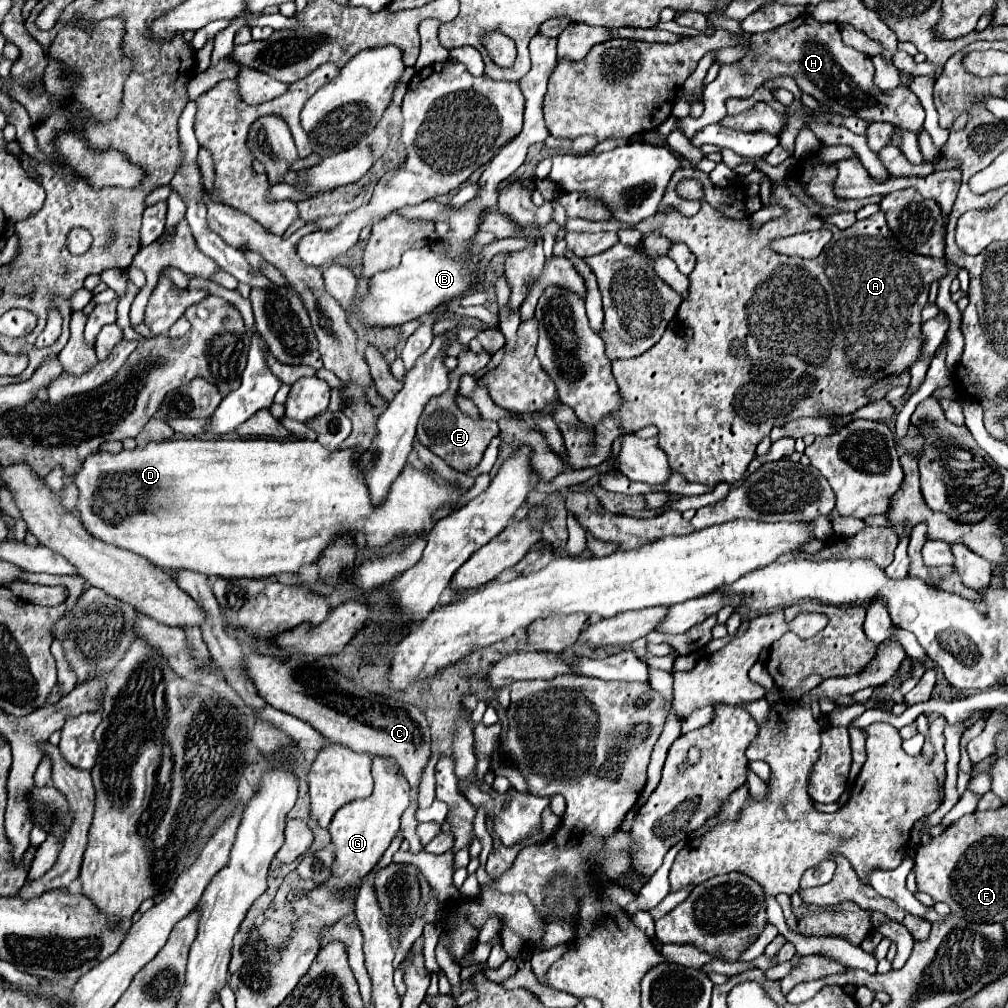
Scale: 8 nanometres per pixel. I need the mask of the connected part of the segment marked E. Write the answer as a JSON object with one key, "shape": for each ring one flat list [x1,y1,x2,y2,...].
{"shape":[[483,324,480,328,462,327,458,330,457,340,465,347,459,355,459,365,455,371,449,373,449,379,451,379,451,385,449,389,439,395,439,397,433,397,429,403,425,406,423,415,419,419,416,435,419,437,419,441,431,449,435,455,439,455,447,465,451,465,453,469,459,469,459,471,469,471,473,467,479,465,479,461,483,459,483,453,489,445,489,441,499,435,499,427,495,421,487,421,487,419,471,419,469,415,465,415,457,405,455,405,455,393,459,393,459,381,463,375,475,375,479,369,483,369,491,355,487,353,473,353,469,348,470,341,477,336,477,334,485,329,489,328,486,324]]}

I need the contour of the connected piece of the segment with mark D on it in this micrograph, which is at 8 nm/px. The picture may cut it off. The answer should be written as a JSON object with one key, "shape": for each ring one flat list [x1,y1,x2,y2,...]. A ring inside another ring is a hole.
{"shape":[[169,439,163,443,149,443,147,447,137,447,133,451,121,451,117,455,99,451,97,455,91,455,85,459,83,469,79,475,75,475,75,485,79,489,79,517,85,529,111,545,117,545,121,549,135,551,137,555,143,555,153,565,161,569,189,569,197,571,209,577,271,577,279,573,299,573,301,565,309,565,319,561,319,555,323,555,323,547,331,543,331,535,335,531,351,531,351,537,357,533,363,533,365,547,379,549,395,539,409,539,409,537,421,537,427,535,433,525,437,523,433,519,433,513,445,505,455,507,463,495,467,493,461,489,459,483,439,483,437,473,429,467,417,469,413,465,405,465,401,475,391,485,391,491,387,493,387,499,379,503,379,507,371,507,371,495,367,491,367,479,363,479,363,469,359,467,359,459,353,459,355,451,327,451,319,441,307,441,307,439]]}

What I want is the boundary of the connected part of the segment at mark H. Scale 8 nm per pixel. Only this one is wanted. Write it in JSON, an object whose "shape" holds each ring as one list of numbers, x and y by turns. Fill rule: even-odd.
{"shape":[[803,15,785,23,783,27,777,27,777,31,751,35,749,43,753,45,753,51,745,59,732,64,721,64,717,79,703,89,703,115,699,119,691,116,679,119,679,128,685,131,687,137,695,135,703,125,717,123,727,117,725,99,749,97,765,79,777,75,791,75,803,93,809,93,829,111,841,117,855,115,867,121,889,121,895,127,913,133,919,133,923,129,925,111,921,105,909,105,909,111,905,111,905,105,893,105,893,111,887,109,891,95,885,95,873,83,875,69,871,59,865,53,843,45,837,23,819,23,809,15]]}

